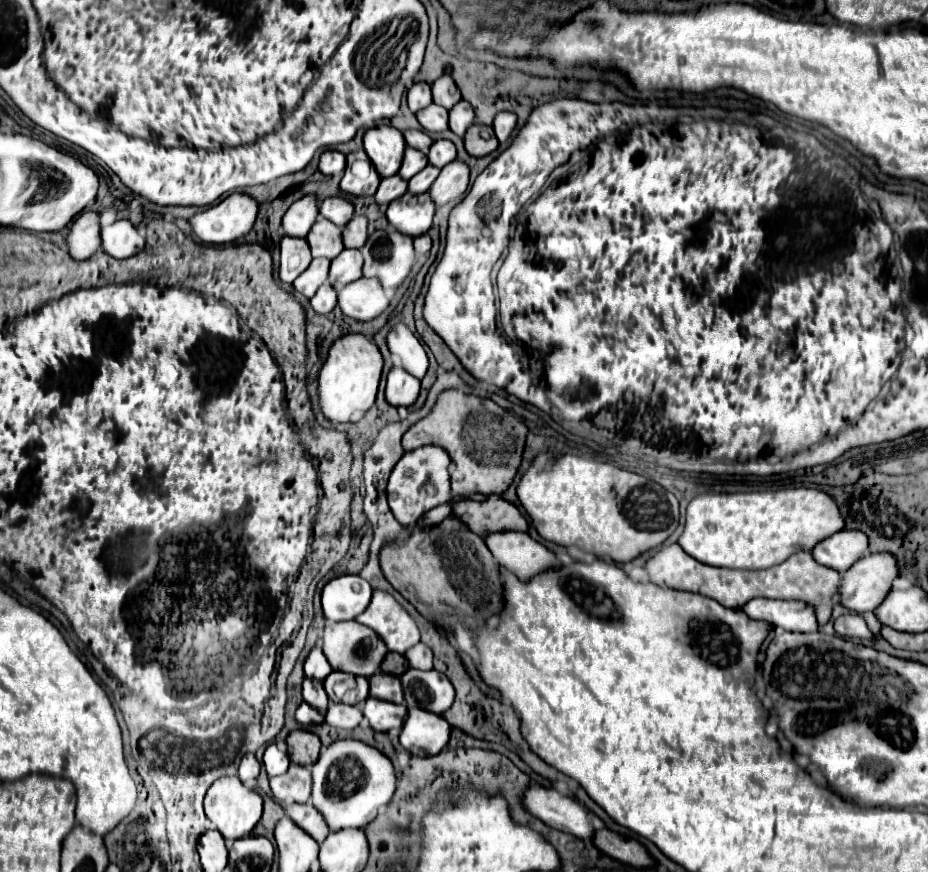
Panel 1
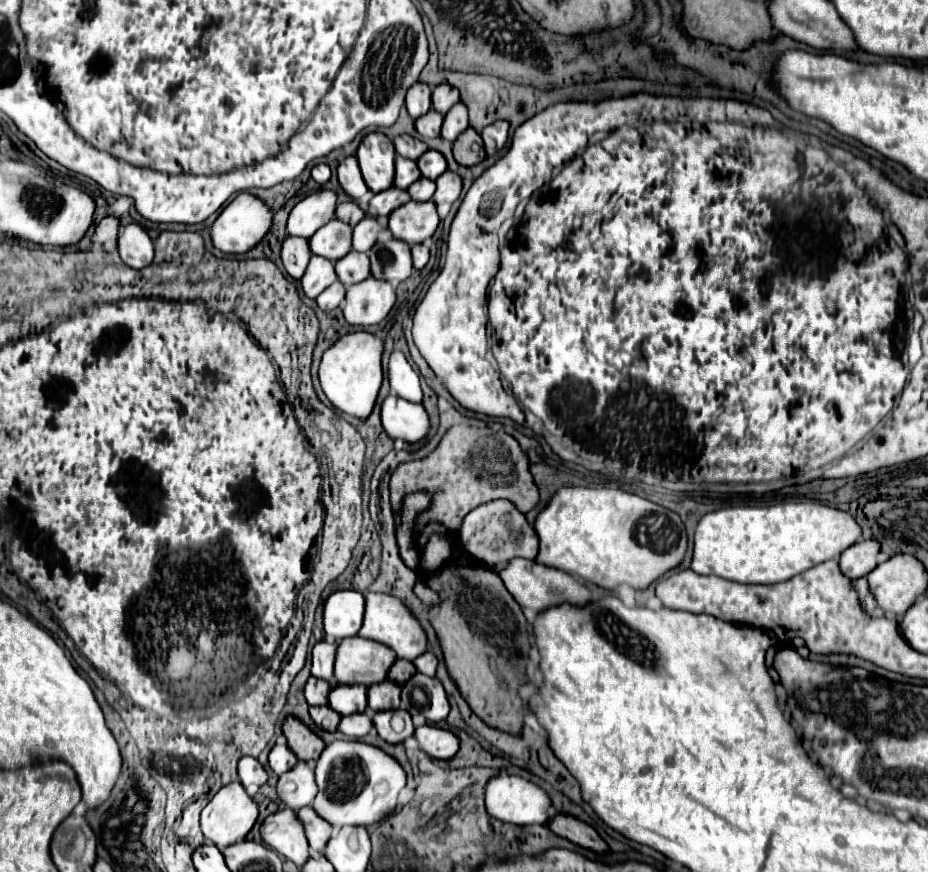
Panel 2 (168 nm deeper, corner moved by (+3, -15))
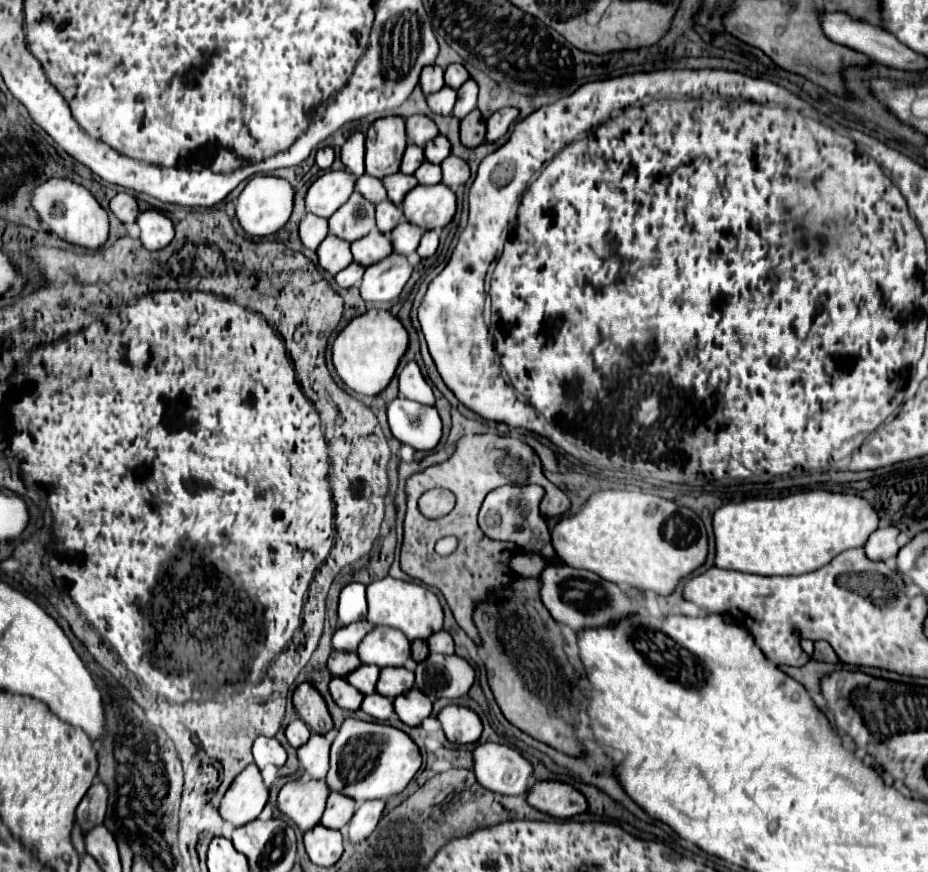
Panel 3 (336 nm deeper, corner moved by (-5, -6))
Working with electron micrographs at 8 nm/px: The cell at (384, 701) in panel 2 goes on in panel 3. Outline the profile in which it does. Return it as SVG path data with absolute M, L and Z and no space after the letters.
M383 668L375 690L389 698L405 694L413 688L413 672L407 668Z

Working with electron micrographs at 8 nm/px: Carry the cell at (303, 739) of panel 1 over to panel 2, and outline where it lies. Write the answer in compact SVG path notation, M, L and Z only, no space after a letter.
M287 717L283 723L283 733L287 737L287 745L289 749L295 753L295 757L299 761L317 761L321 751L325 749L325 743L313 733L309 731L301 721Z

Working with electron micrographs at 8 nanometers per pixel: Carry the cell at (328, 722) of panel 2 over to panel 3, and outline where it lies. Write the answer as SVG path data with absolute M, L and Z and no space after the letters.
M333 678L331 684L329 684L329 690L331 690L333 700L341 708L347 708L347 710L359 710L361 702L365 698L357 688L349 686L349 682L345 678Z

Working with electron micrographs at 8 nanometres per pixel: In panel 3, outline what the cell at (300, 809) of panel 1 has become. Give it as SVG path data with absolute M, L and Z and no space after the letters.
M331 792L325 814L321 818L321 824L335 828L335 830L341 830L353 818L355 806L357 806L357 802L353 798L345 796L341 792Z

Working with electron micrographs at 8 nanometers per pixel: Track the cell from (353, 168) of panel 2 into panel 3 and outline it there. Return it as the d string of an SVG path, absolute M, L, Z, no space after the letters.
M355 132L345 142L345 146L341 150L341 160L349 172L353 172L355 176L361 176L361 174L365 174L363 158L365 158L365 136L361 132Z

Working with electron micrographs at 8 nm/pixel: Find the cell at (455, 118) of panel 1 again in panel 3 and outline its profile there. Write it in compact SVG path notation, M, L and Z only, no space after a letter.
M469 78L469 80L457 90L457 102L455 102L453 114L461 120L461 118L465 118L475 106L477 106L477 82L475 82L473 78Z

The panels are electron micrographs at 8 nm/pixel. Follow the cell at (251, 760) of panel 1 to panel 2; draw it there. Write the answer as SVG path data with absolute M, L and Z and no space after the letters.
M243 757L239 761L239 781L245 789L259 789L267 781L267 773L257 759Z

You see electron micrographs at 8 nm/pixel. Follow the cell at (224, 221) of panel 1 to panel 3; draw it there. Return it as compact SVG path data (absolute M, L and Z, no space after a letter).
M255 176L247 182L241 196L237 198L237 218L243 230L251 236L269 236L275 234L279 228L283 228L291 216L293 210L293 186L275 176Z

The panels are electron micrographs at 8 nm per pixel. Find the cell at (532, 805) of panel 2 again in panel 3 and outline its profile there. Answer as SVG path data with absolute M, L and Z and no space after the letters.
M479 744L473 750L473 772L481 786L507 796L525 796L533 786L531 764L505 744Z

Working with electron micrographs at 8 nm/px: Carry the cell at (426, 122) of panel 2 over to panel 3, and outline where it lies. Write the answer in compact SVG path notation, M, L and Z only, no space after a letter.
M443 86L439 92L427 96L427 104L435 114L451 114L455 98L457 98L455 90L449 86Z

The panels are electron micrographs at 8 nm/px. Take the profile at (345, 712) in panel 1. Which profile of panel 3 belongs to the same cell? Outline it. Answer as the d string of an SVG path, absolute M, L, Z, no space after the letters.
M373 692L373 694L365 696L365 700L363 700L361 708L363 708L369 716L377 718L379 722L387 722L387 720L395 714L393 698L387 698L387 696L377 694L377 692Z

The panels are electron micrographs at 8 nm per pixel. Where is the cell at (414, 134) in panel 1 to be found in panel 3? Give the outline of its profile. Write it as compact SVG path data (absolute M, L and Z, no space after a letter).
M415 114L415 116L407 118L407 142L409 144L417 144L423 148L437 134L439 134L437 124L429 116Z

